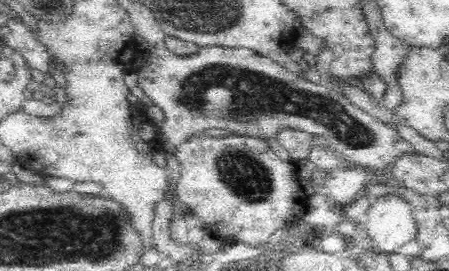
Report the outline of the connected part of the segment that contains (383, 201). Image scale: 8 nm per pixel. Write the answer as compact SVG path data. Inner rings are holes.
M386 195L378 198L374 204L368 208L368 237L374 240L374 251L394 252L402 244L414 240L416 236L416 225L414 223L413 211L415 208L410 203L403 200L398 195Z

